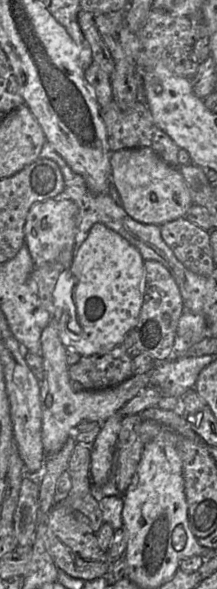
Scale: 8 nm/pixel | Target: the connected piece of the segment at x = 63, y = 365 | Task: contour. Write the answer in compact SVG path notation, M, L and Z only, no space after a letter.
M52 320L41 335L45 378L41 383L42 440L47 455L59 452L78 424L86 419L97 423L105 422L118 413L130 400L150 386L151 372L133 375L118 386L101 391L76 392L71 387L67 348L59 336L59 323Z

